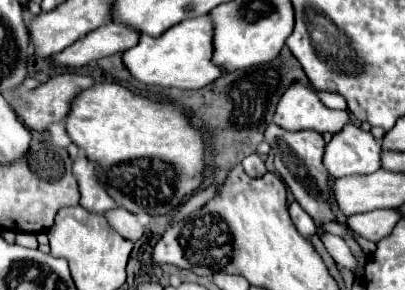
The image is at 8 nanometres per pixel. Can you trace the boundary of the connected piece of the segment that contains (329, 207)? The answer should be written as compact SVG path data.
M269 124L265 130L265 142L271 146L271 152L275 156L275 168L281 174L281 178L291 188L295 200L301 204L301 208L315 220L317 232L321 234L321 226L335 220L335 200L331 194L331 188L327 184L327 170L323 168L323 148L325 140L319 132L313 130L301 130L301 132L285 132L283 128L277 128L277 124Z

